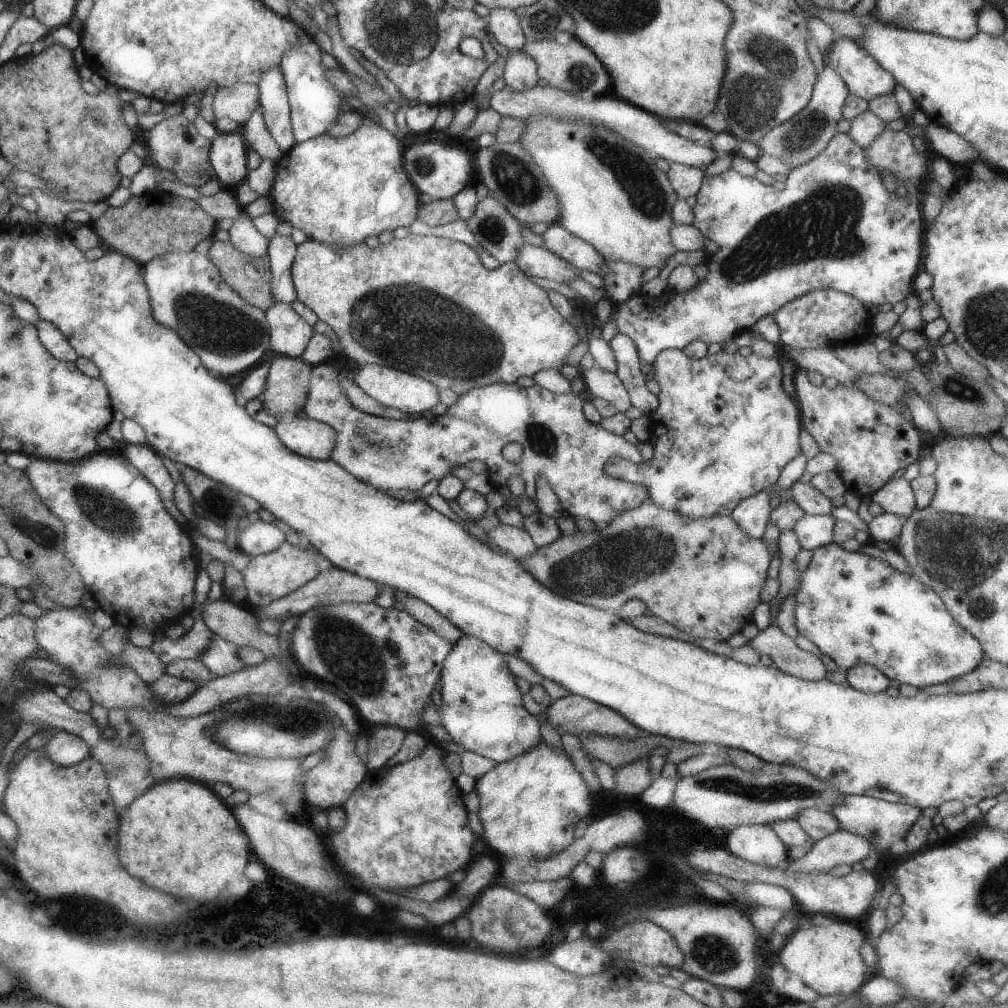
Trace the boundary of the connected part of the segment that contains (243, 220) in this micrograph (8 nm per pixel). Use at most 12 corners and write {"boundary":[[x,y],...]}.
{"boundary":[[243,212],[228,230],[247,256],[265,257],[269,239]]}

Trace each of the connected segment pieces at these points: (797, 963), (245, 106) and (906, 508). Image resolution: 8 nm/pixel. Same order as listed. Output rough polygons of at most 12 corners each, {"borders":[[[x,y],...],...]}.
{"borders":[[[845,919],[791,932],[779,962],[819,996],[865,981],[863,932]],[[251,83],[217,87],[216,119],[243,126],[258,109]],[[889,479],[871,502],[904,518],[916,509],[910,482]]]}

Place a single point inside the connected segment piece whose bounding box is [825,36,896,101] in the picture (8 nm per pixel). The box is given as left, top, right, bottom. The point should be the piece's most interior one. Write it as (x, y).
(862, 75)

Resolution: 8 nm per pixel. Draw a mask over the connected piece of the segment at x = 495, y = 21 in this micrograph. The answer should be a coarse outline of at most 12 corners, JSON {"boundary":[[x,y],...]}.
{"boundary":[[490,9],[486,29],[506,49],[527,42],[514,10]]}

